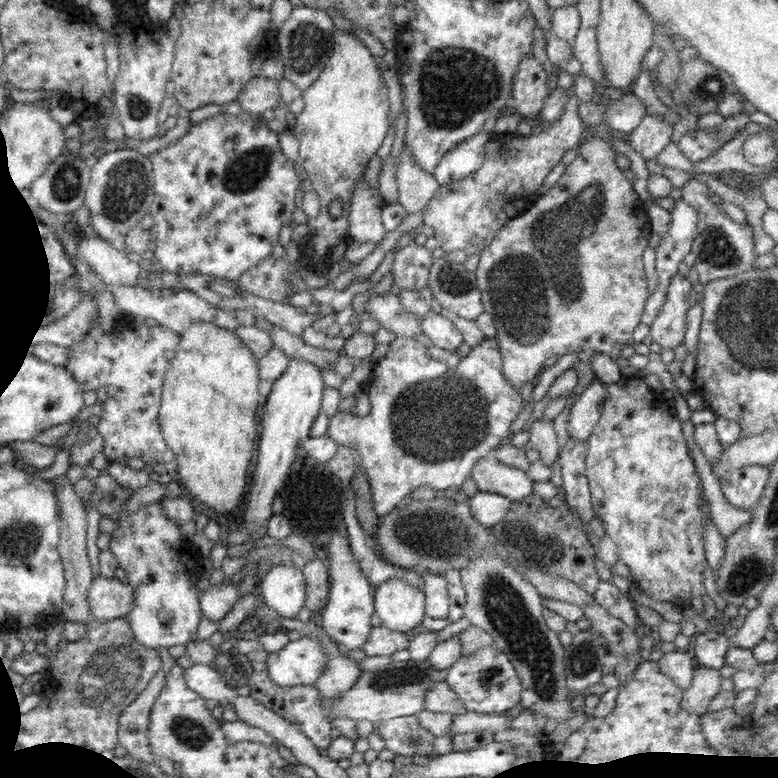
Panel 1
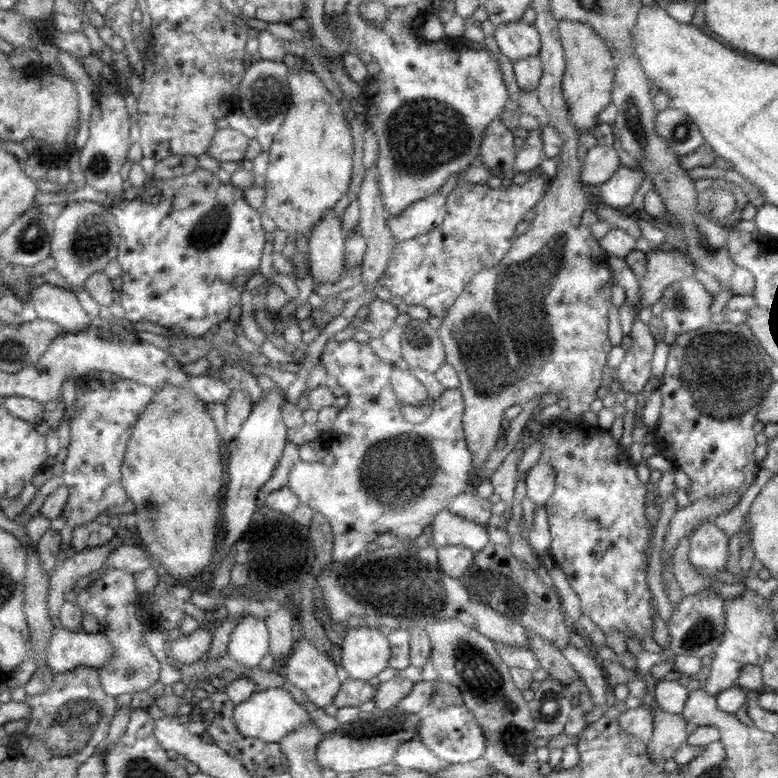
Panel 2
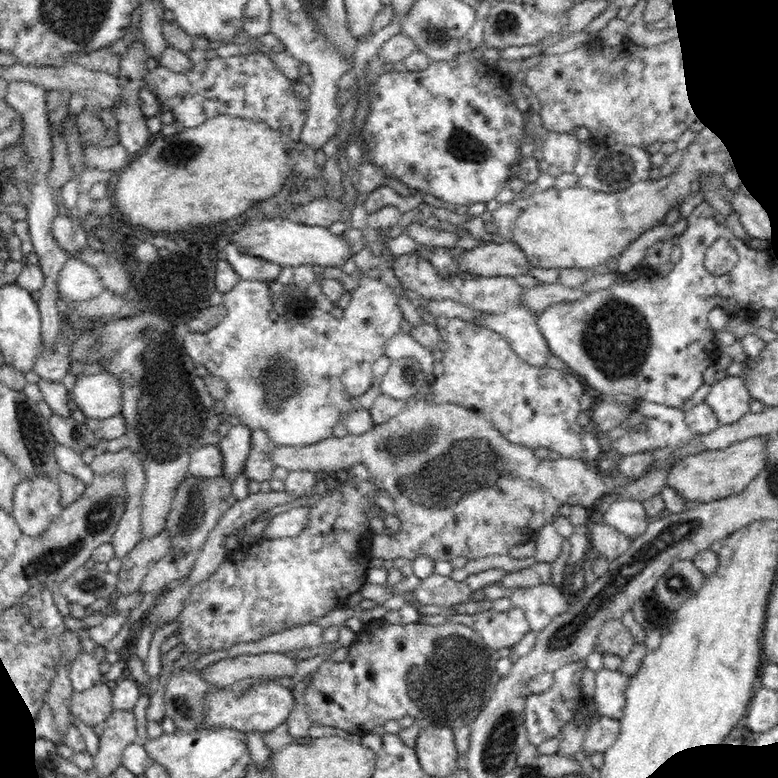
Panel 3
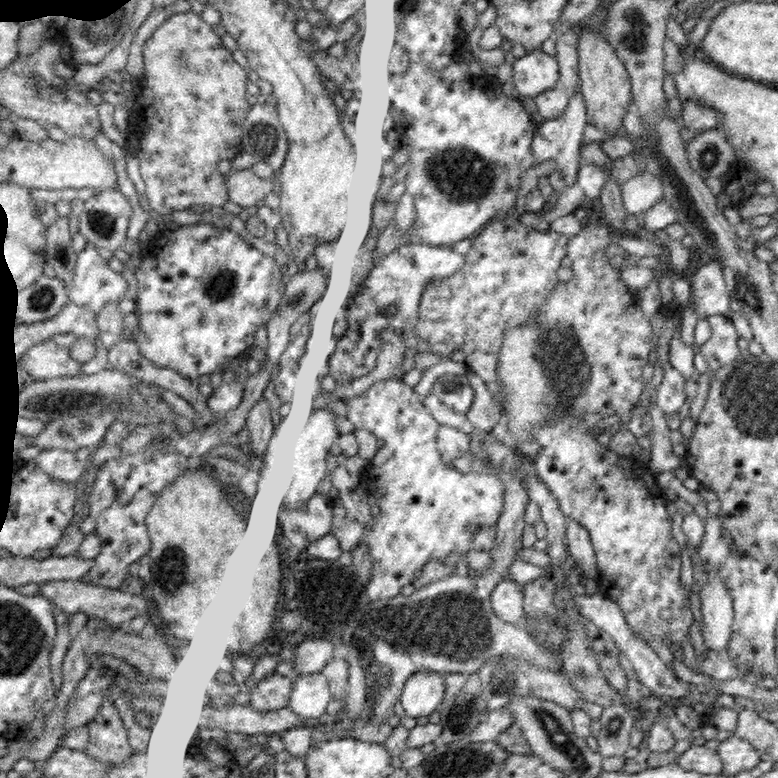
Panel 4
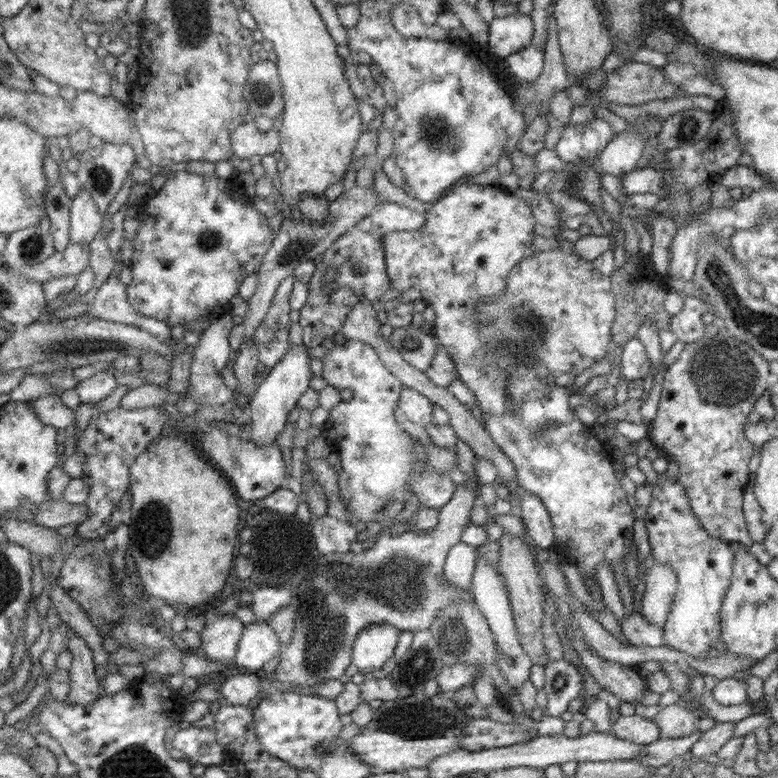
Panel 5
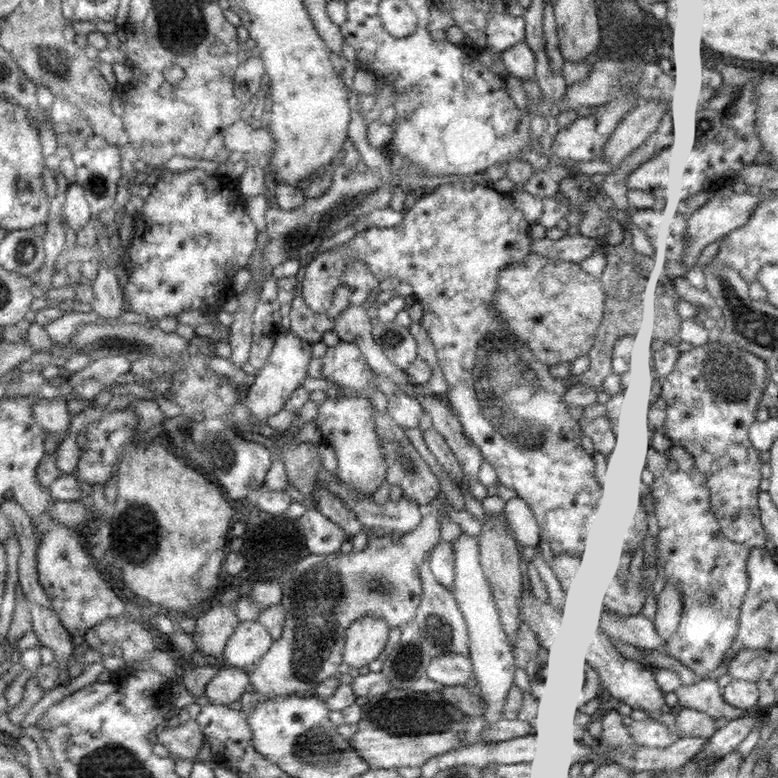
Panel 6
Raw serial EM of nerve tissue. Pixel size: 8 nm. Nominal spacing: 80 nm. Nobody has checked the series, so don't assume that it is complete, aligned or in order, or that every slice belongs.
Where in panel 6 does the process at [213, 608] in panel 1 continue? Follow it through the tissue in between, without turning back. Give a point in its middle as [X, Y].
[213, 628]

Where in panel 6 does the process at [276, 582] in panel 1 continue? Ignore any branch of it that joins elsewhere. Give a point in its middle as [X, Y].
[249, 644]

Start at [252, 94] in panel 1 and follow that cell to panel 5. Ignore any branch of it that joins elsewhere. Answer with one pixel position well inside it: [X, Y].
[246, 142]

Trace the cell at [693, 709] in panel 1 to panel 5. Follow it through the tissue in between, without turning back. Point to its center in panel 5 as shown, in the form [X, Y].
[674, 721]

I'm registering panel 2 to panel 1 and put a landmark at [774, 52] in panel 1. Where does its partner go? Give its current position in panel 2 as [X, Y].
[738, 105]

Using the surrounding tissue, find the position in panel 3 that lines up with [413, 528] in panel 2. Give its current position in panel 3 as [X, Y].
[228, 411]

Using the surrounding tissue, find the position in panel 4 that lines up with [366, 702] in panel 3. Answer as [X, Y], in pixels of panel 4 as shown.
[768, 485]

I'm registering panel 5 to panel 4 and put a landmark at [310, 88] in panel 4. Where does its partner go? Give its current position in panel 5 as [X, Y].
[313, 47]

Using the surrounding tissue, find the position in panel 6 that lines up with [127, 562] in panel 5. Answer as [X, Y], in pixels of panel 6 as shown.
[109, 559]

